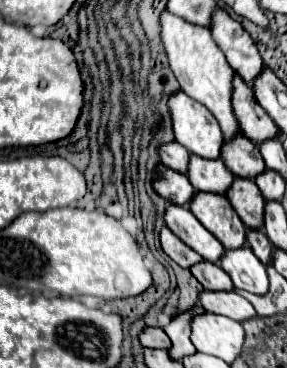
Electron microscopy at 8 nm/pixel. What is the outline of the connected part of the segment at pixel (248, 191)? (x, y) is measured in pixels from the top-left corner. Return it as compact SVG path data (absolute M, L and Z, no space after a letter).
M233 178L233 186L229 186L229 194L225 194L231 202L233 210L239 214L247 228L263 228L263 194L257 184L249 178Z

